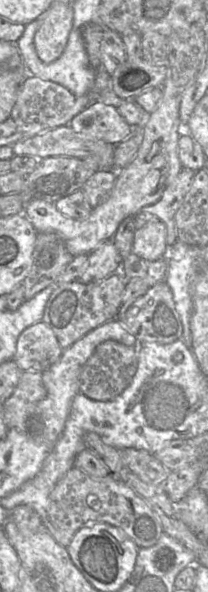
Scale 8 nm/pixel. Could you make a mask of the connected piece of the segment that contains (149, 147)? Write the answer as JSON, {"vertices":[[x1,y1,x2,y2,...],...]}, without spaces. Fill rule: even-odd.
{"vertices":[[168,69,168,77,162,86,162,98,157,109,149,114,142,128,142,141,134,160,125,168,116,172,117,178,110,197,101,205,93,208,88,218,76,220,60,213,53,202,33,200,24,210,24,216,30,221,38,233,56,233,64,241,67,251,75,258,82,254,89,254,101,243,111,240,120,223,128,216,135,216,143,207,154,204,160,200,164,190,175,180,183,166,178,156,178,140,183,132,179,118,179,106,182,88,176,86]]}

